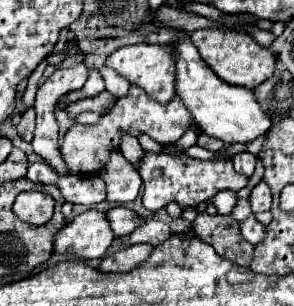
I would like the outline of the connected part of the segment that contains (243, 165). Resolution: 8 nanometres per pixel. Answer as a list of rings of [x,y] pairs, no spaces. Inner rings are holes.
[[[241,152],[241,154],[235,154],[231,160],[233,160],[235,170],[237,170],[239,174],[245,174],[247,178],[253,174],[253,170],[255,170],[255,162],[257,162],[257,158],[255,158],[253,154]]]

